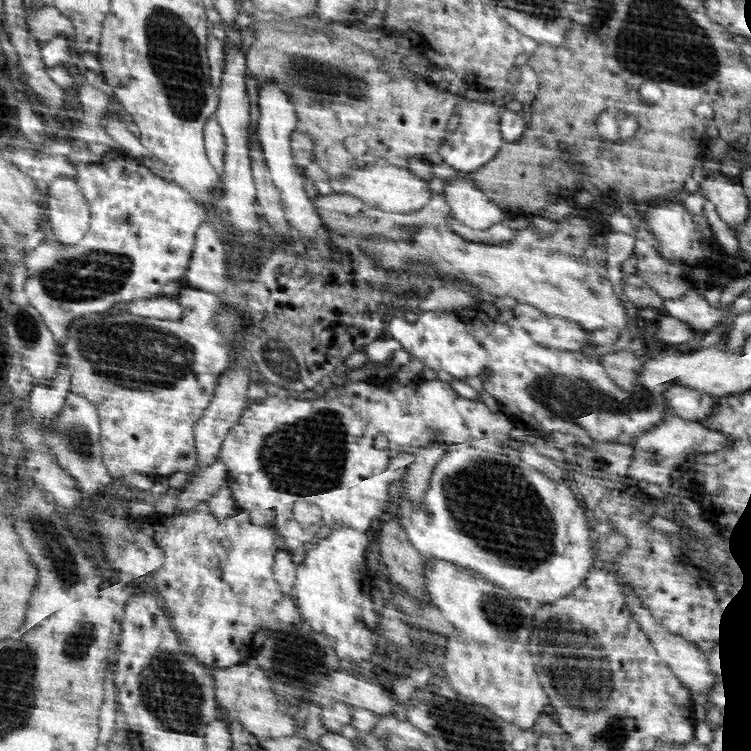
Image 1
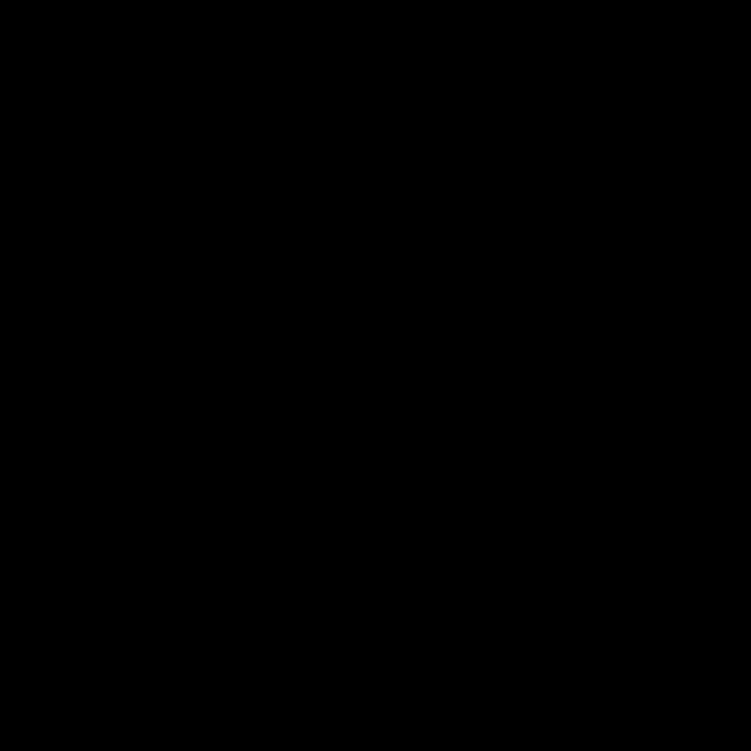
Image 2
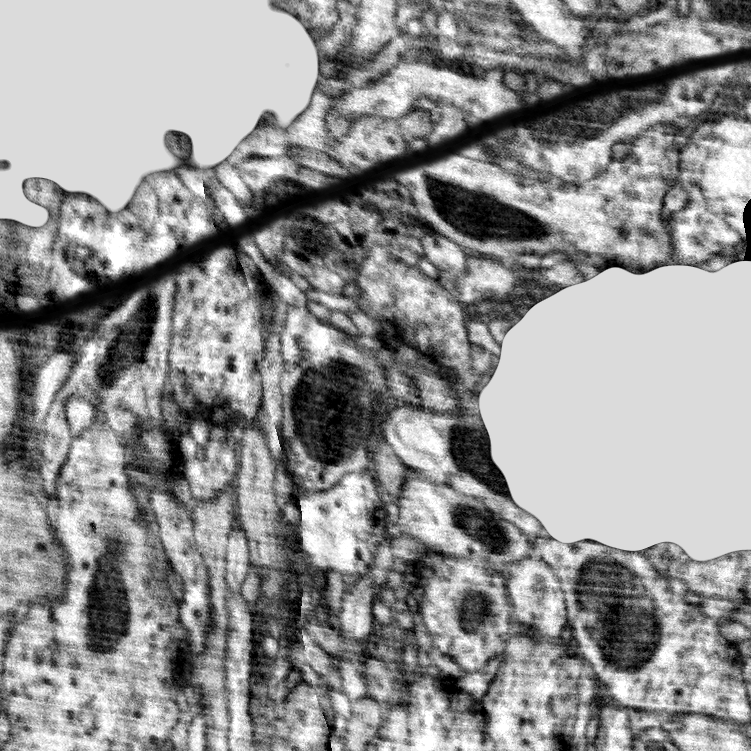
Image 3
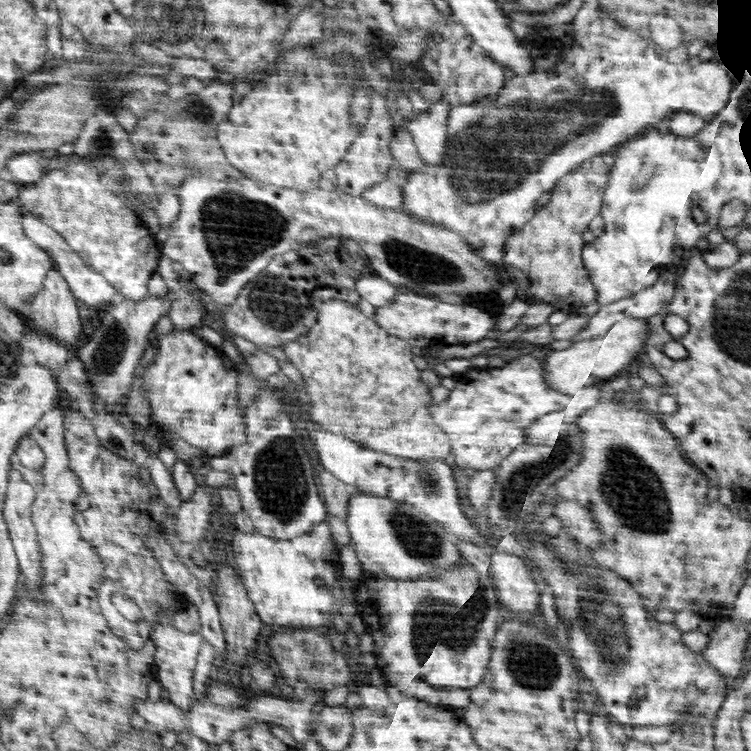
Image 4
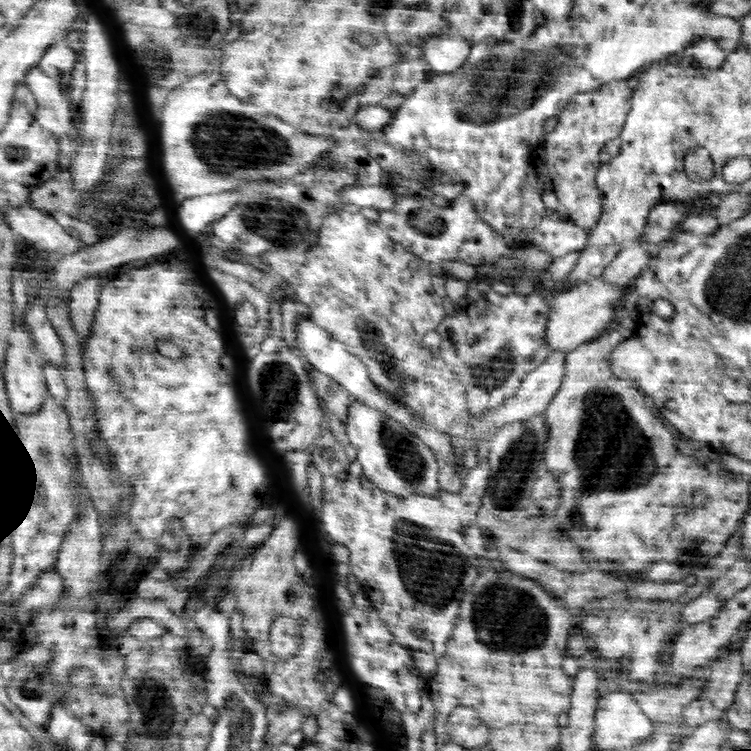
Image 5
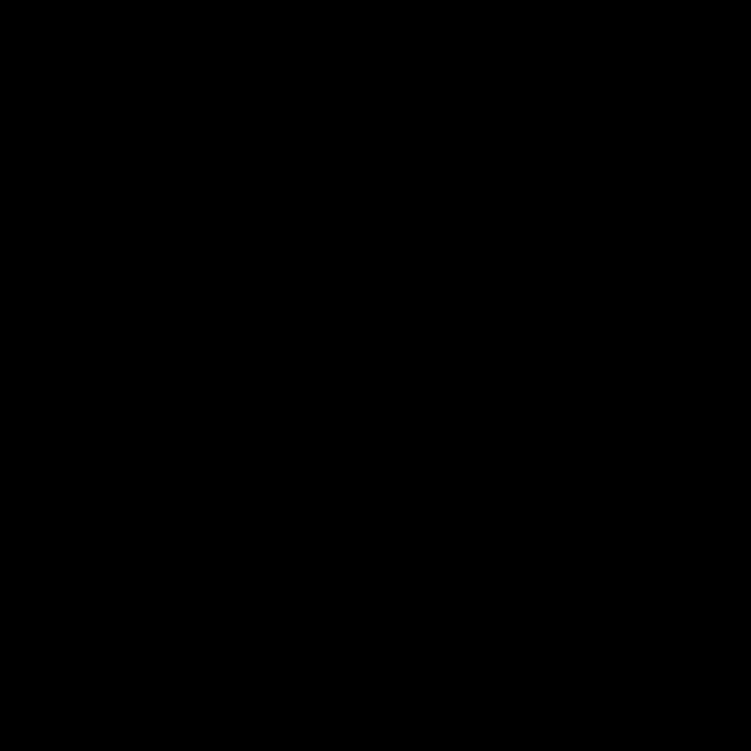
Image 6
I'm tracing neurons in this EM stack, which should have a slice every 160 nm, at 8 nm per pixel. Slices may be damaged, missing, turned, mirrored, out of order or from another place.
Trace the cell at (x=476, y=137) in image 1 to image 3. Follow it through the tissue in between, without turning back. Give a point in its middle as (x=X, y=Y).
(x=487, y=98)

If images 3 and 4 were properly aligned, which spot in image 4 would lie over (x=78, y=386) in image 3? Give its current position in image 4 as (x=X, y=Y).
(x=36, y=436)

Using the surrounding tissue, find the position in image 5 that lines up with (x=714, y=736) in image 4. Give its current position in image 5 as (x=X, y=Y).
(x=710, y=690)

